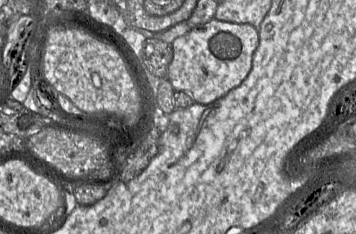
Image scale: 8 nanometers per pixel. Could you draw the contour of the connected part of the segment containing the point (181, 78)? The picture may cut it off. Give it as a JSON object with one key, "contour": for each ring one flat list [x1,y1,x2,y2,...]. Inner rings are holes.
{"contour":[[213,18,171,43,173,57,166,78,176,92,190,94,195,103,211,104,246,79,258,44,258,28,248,23,225,22]]}

